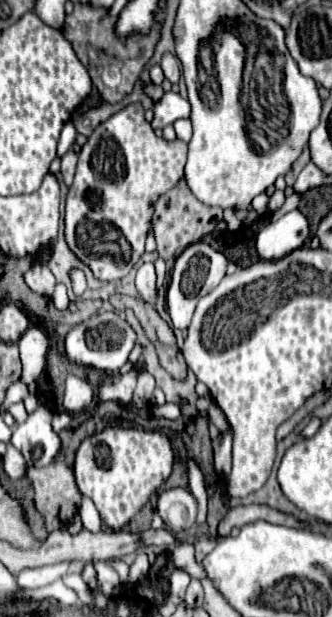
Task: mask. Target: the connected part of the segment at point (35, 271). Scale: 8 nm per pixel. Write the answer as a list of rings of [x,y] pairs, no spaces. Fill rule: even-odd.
[[[34,264],[26,274],[24,274],[24,280],[28,284],[28,288],[36,294],[42,294],[42,296],[50,296],[54,294],[54,288],[56,288],[56,278],[54,274],[50,272],[50,268],[46,268],[44,264]]]

